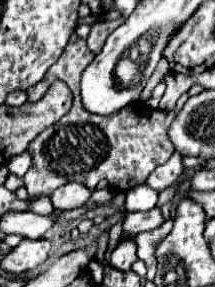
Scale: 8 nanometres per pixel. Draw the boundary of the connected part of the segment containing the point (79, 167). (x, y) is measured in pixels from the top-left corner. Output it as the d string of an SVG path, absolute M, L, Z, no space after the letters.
M72 34L62 56L56 64L52 64L44 80L28 90L28 100L34 100L36 94L44 94L54 80L62 80L68 84L74 96L70 112L60 122L44 130L28 148L34 156L34 164L24 176L24 184L30 196L50 194L54 188L68 182L80 182L86 188L94 190L102 178L110 182L110 188L124 192L138 184L144 184L148 174L156 166L168 162L168 158L174 154L174 146L170 144L166 132L176 118L176 112L152 110L142 102L128 104L126 108L122 108L122 112L114 112L112 116L90 116L90 112L82 108L80 74L92 60L94 54L88 50L86 40L82 40L78 34Z

